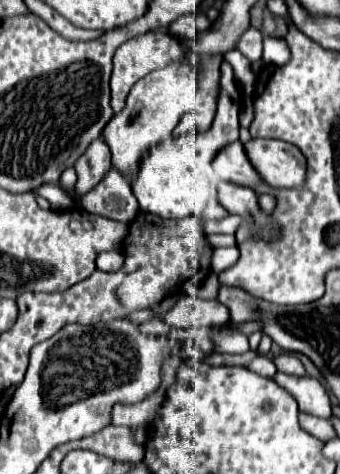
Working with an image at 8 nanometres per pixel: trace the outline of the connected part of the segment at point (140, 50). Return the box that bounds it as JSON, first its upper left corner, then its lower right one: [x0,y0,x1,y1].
[110,32,186,112]

